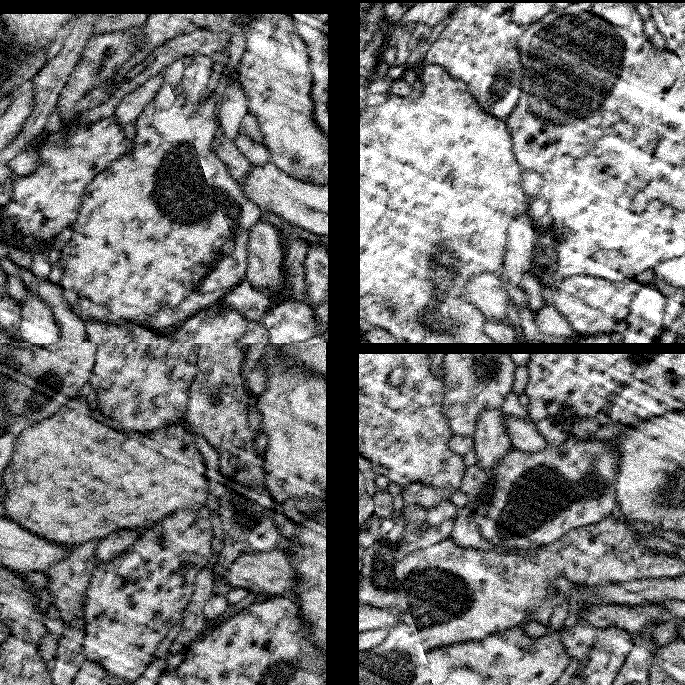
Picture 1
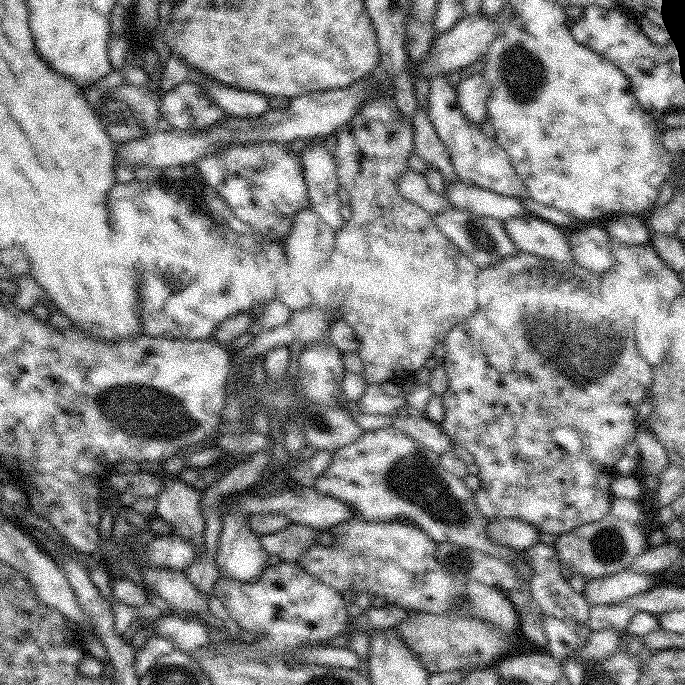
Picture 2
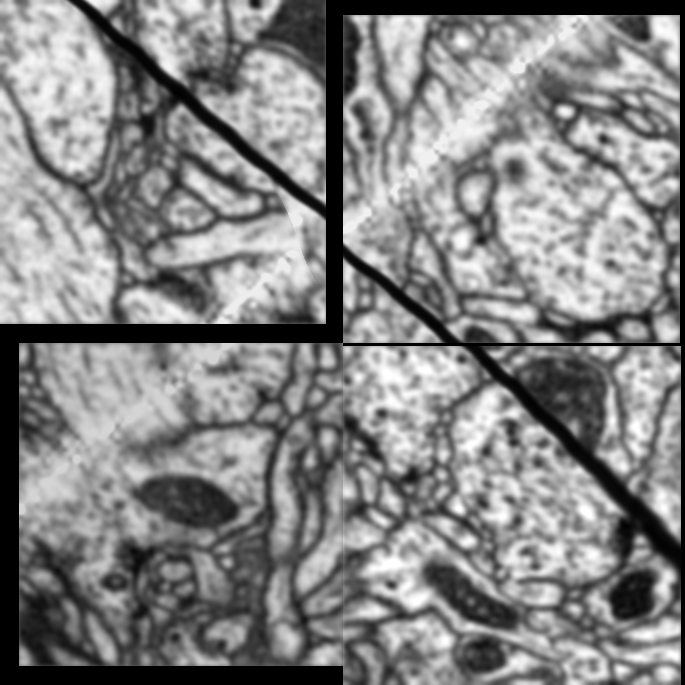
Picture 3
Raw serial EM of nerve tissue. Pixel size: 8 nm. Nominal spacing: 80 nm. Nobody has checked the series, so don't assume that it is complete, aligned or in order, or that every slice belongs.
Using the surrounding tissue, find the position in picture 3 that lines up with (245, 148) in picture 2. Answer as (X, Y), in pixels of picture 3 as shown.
(246, 255)

